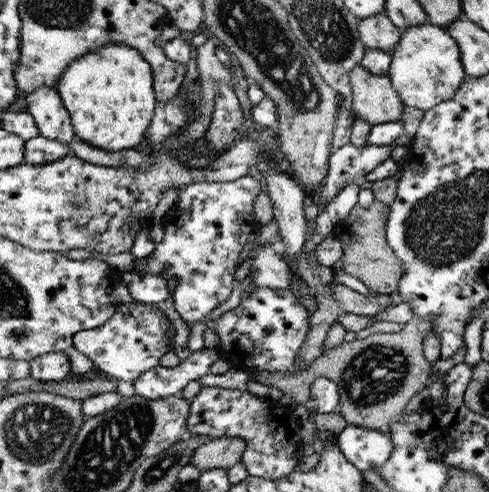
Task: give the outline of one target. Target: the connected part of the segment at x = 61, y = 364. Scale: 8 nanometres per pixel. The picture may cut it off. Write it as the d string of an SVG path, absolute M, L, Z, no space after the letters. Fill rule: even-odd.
M60 351L40 355L30 362L30 377L42 382L62 381L72 370L70 357Z

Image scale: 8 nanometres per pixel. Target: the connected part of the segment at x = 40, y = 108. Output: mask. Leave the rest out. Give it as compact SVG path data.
M44 86L28 93L23 105L27 106L27 112L39 126L41 136L66 143L72 154L70 143L76 138L72 117L57 87Z

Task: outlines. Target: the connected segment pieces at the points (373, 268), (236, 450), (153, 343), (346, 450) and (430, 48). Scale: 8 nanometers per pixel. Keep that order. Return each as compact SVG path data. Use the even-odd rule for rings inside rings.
M378 200L372 202L368 208L356 204L348 216L336 225L333 233L342 243L343 271L350 276L356 276L374 293L398 292L398 282L403 272L400 258L394 254L393 248L390 248L386 240L388 215L390 215L390 204Z
M218 437L196 448L191 465L200 470L230 469L241 460L246 448L244 437Z
M133 301L120 303L118 310L114 311L113 318L101 327L77 332L73 344L114 380L134 382L142 373L157 367L160 358L172 350L172 342L166 335L168 330L172 330L172 322L157 303Z
M348 424L337 434L342 454L360 473L384 467L392 452L388 433Z
M428 22L418 27L409 27L404 32L405 35L402 36L397 47L391 51L392 64L386 75L397 89L405 106L427 111L452 99L468 78L456 38L446 29Z

